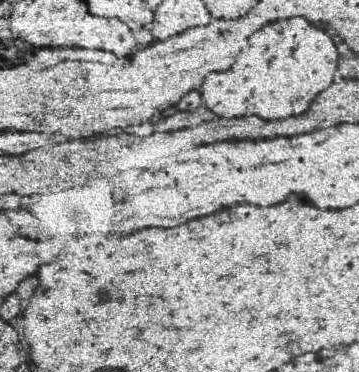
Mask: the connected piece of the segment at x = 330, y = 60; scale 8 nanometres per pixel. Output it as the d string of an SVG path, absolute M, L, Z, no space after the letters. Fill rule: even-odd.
M298 17L290 21L280 21L274 25L266 25L258 29L238 51L234 65L226 73L212 73L204 79L204 83L198 87L204 105L216 115L224 119L234 117L246 117L248 113L258 115L268 121L276 119L290 119L298 117L300 113L306 113L312 101L328 89L328 85L334 83L336 71L338 71L338 59L340 53L332 41L332 37L324 31L320 31L310 21Z

